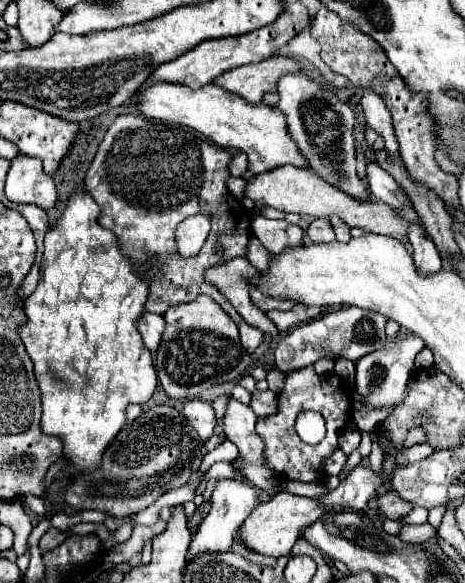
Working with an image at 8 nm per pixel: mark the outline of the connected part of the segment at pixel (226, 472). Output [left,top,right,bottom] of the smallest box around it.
[205,462,237,500]

